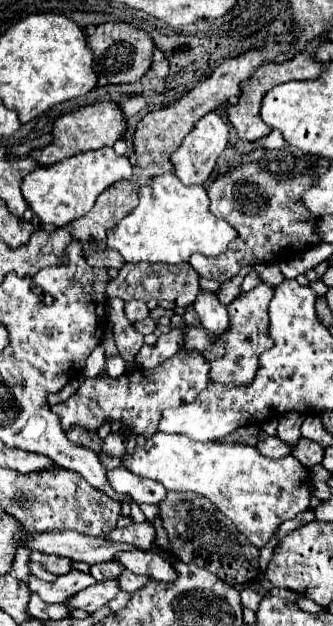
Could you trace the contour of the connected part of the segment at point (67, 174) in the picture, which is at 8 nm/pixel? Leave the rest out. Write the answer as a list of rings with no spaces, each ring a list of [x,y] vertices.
[[[104,146],[90,152],[80,152],[76,156],[64,158],[50,166],[40,166],[24,176],[22,194],[28,208],[44,222],[54,226],[66,226],[68,222],[84,216],[96,202],[102,190],[118,180],[128,180],[132,176],[132,164],[126,156],[118,156],[114,148]]]

